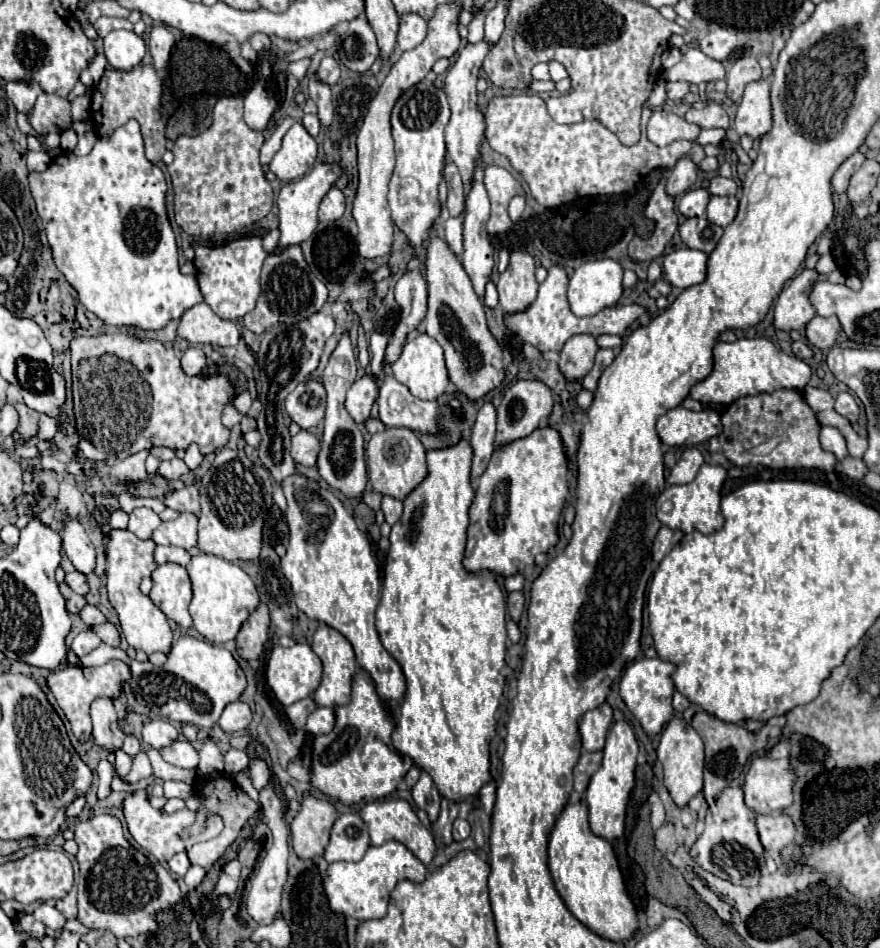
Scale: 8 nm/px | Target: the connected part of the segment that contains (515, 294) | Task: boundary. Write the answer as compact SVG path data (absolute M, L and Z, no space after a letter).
M512 251L510 265L504 273L500 273L500 281L496 283L496 287L500 293L500 307L506 315L530 307L538 293L538 281L534 277L534 259L524 251Z

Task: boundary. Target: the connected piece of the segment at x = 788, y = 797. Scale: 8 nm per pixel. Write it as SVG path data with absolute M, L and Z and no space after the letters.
M782 737L764 755L756 757L744 779L744 801L756 813L776 813L792 805L792 785L796 781L796 771L790 765L790 739Z

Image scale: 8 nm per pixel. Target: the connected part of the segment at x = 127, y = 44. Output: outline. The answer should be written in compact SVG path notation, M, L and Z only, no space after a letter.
M110 31L104 37L104 55L114 69L130 71L146 55L146 41L134 31Z

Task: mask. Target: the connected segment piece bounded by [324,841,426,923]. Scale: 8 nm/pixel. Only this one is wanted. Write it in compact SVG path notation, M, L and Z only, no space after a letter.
M388 841L380 847L370 847L366 855L356 863L348 863L348 861L332 863L324 879L324 889L332 911L354 917L362 923L368 919L382 919L386 915L390 893L400 881L406 879L414 883L422 883L426 879L426 867L402 843Z

